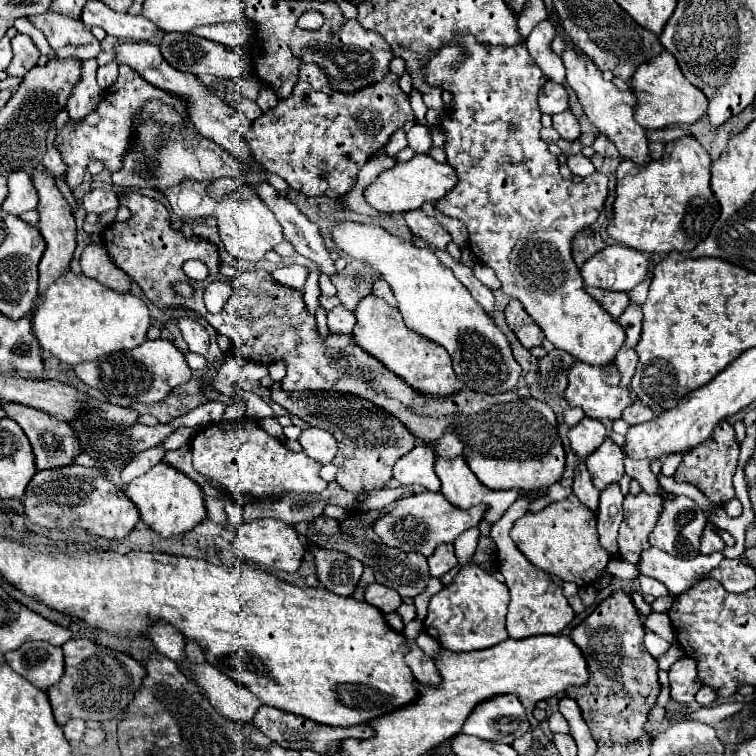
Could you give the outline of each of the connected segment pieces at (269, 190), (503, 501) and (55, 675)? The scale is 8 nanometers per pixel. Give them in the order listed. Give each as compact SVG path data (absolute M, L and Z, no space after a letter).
M266 181L258 183L258 185L252 185L252 187L254 187L257 195L262 197L262 201L270 207L270 211L276 215L276 219L280 221L286 241L290 241L300 255L312 259L322 273L326 273L329 276L337 274L334 261L330 259L318 227L314 223L310 223L298 211L298 207L294 203L290 203L286 197L282 197Z
M436 453L434 471L442 483L440 493L452 505L460 509L468 509L468 507L474 507L476 503L486 503L490 505L488 521L492 523L496 523L502 517L502 513L506 513L506 509L520 497L520 491L516 489L494 491L482 485L466 465L462 455L454 457L454 461L446 461L446 457L438 457Z
M46 641L24 643L22 647L6 653L6 663L42 691L58 683L64 675L62 647L54 647Z

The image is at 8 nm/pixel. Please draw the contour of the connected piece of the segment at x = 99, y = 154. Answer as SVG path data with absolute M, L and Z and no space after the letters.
M120 65L118 81L110 89L106 89L104 99L98 105L98 109L94 113L90 113L90 117L86 117L80 125L76 125L76 127L66 125L56 137L58 151L62 153L64 161L68 163L68 173L66 173L68 189L76 189L82 183L84 171L92 159L102 159L110 171L118 171L122 167L122 157L128 151L130 137L134 133L134 115L142 111L142 105L148 99L160 99L160 101L172 105L182 117L188 119L184 101L180 101L176 95L170 95L162 89L154 89L154 85L150 85L148 81L142 81L142 77L134 69L130 69L128 65Z

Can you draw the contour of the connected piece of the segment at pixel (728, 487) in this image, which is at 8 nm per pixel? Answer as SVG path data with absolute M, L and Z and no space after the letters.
M722 421L714 429L712 439L708 439L704 445L698 445L696 449L688 451L682 457L682 463L678 465L674 479L678 483L690 483L690 485L698 487L714 505L724 505L730 499L734 499L734 495L736 495L734 487L732 487L732 475L736 471L738 453L740 453L740 445L736 443L734 427L728 421Z

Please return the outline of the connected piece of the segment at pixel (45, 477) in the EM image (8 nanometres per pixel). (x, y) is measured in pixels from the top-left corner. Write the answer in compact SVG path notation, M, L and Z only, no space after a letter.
M74 463L38 471L26 487L22 505L26 517L36 525L62 531L82 527L106 539L124 539L140 521L136 505L102 471Z

